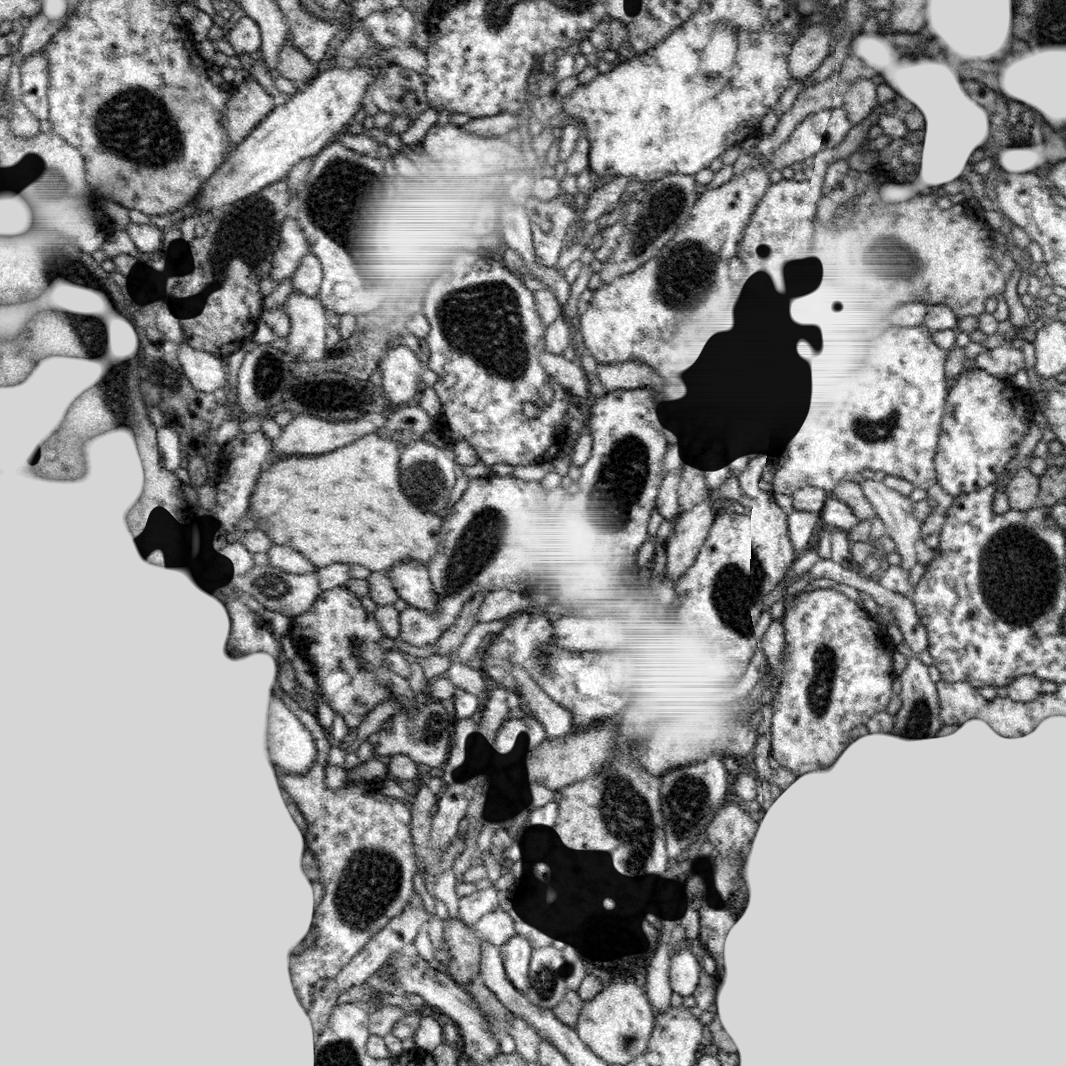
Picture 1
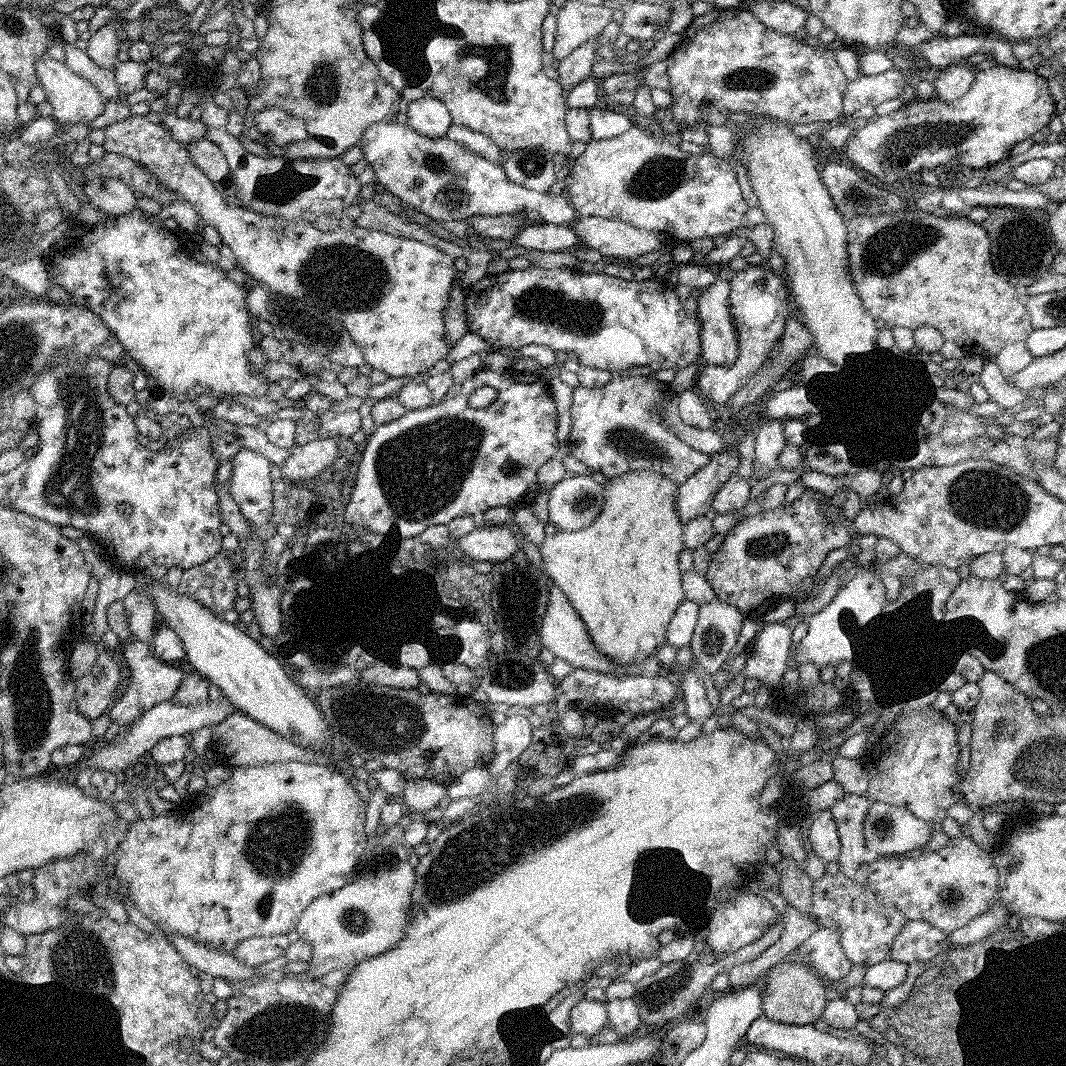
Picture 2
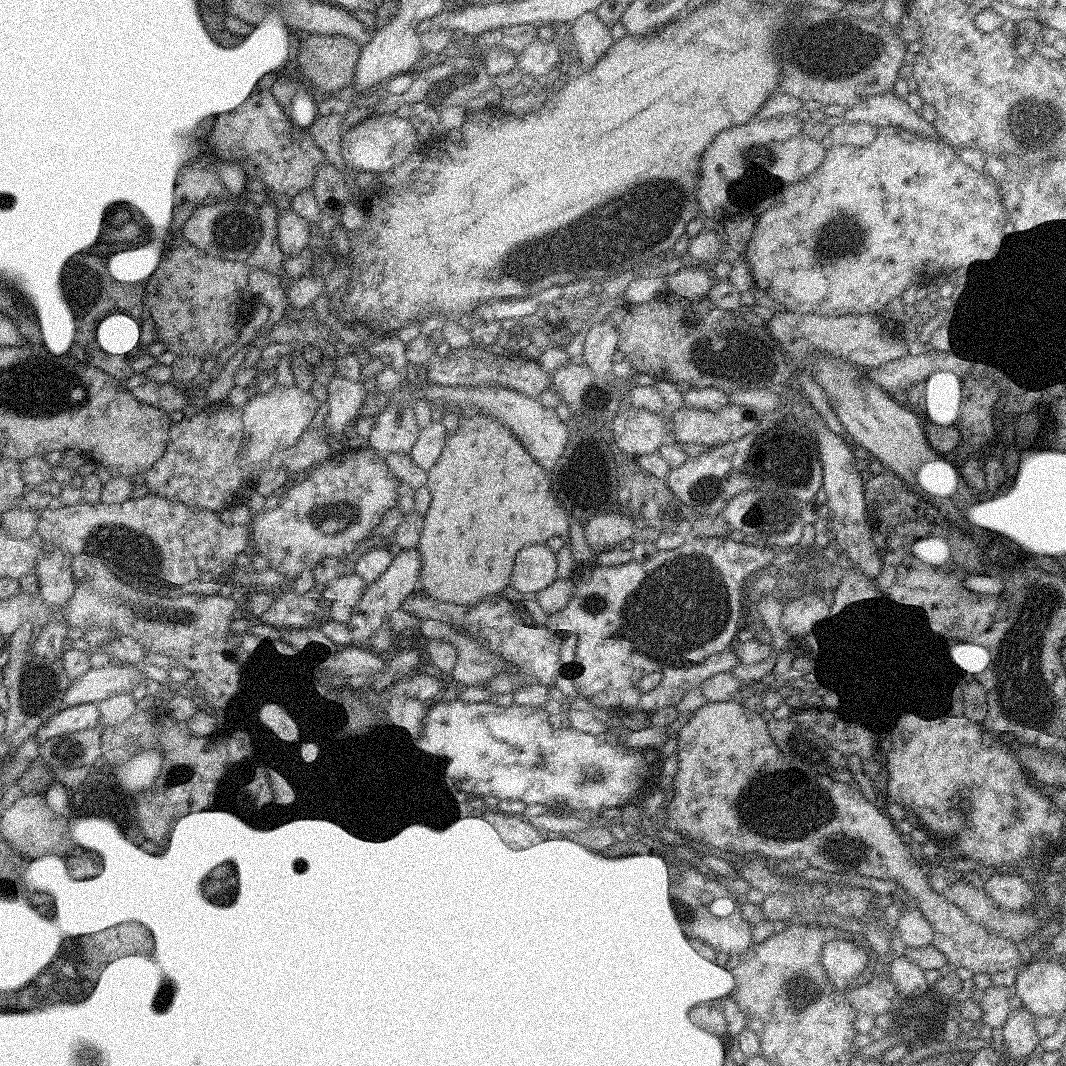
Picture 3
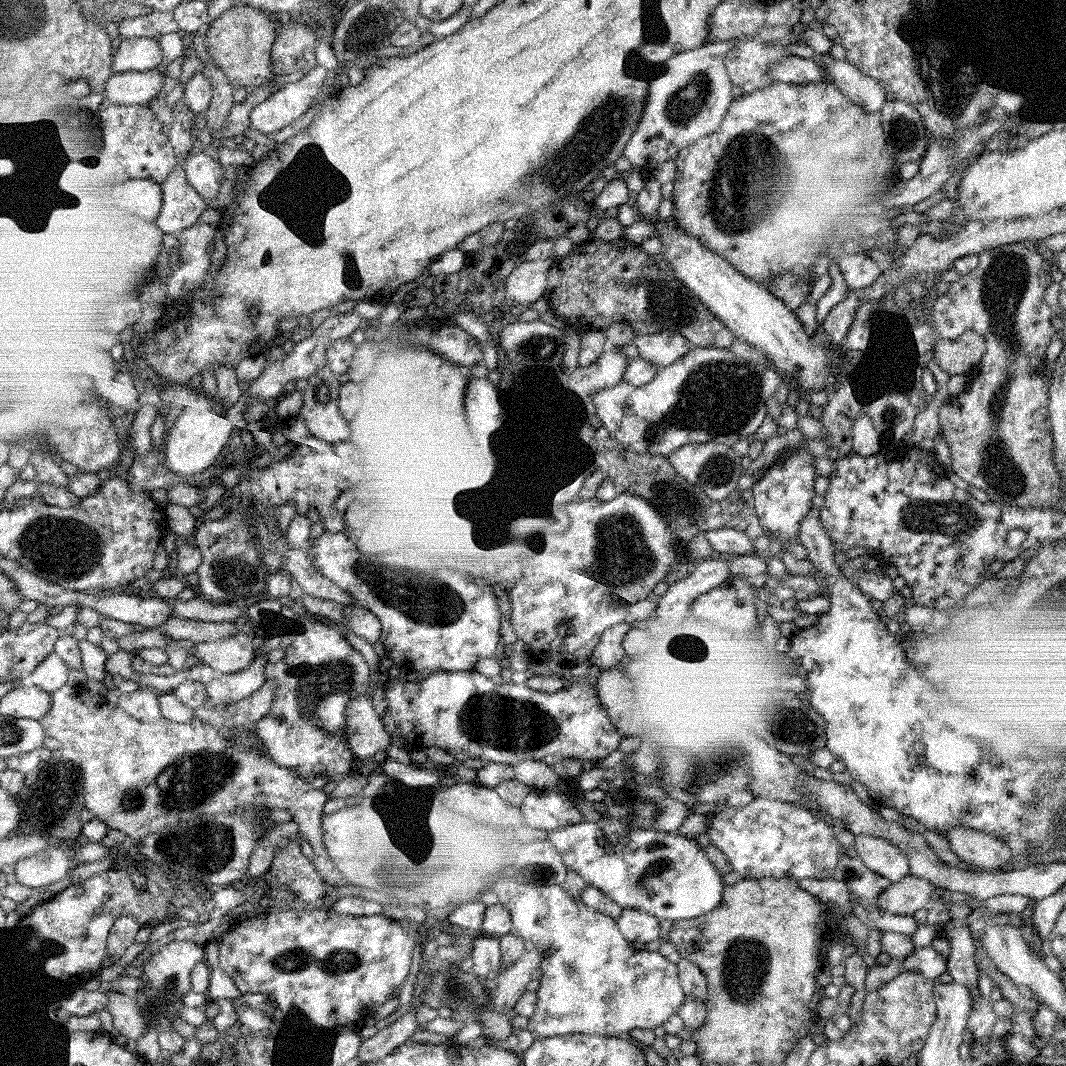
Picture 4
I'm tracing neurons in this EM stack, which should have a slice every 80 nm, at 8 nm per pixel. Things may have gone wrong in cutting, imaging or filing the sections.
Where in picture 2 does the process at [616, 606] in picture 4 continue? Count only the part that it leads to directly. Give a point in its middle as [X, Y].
[443, 460]

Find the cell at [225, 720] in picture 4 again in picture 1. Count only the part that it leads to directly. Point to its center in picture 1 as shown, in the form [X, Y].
[557, 721]

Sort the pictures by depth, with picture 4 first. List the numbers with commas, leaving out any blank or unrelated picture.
4, 1, 2, 3

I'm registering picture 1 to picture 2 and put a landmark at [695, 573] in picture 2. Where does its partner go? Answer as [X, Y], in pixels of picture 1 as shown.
[340, 580]

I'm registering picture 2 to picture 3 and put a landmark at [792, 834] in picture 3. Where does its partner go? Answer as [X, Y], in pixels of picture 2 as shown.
[336, 251]

